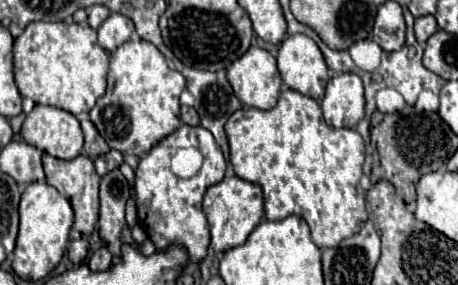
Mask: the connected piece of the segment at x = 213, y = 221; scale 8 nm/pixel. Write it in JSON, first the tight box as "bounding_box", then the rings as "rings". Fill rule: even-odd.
{"bounding_box":[204,177,264,253],"rings":[[[224,177],[220,183],[212,185],[204,195],[204,213],[208,217],[208,227],[212,235],[212,249],[224,253],[236,245],[244,245],[248,233],[256,229],[264,215],[264,195],[262,189],[254,183],[248,183],[240,177]]]}

